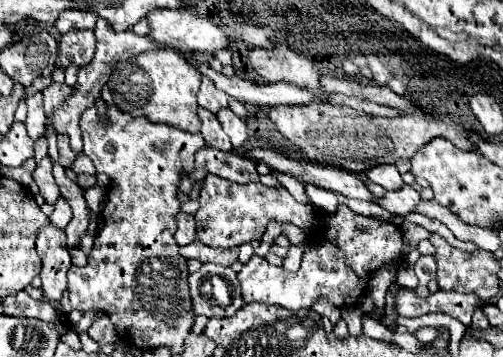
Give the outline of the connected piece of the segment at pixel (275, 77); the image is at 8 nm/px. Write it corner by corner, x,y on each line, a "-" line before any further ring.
279,45
273,53
265,53
263,49
250,49
247,60
251,67
263,77
265,83
295,83
319,93
317,73
311,67
311,61
285,45

